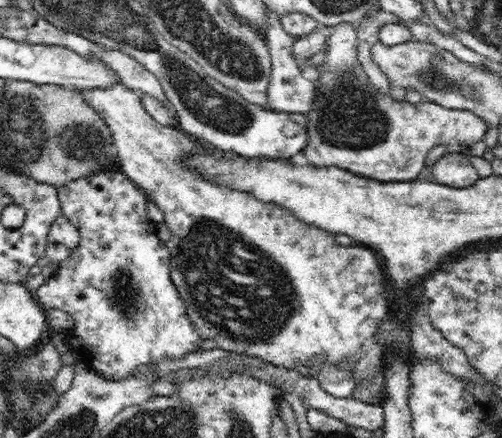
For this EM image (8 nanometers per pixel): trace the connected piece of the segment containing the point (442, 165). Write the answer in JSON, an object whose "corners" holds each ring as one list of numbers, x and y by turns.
{"corners":[[444,154,432,167,434,181,457,188,467,188,481,177,470,159,462,154]]}

